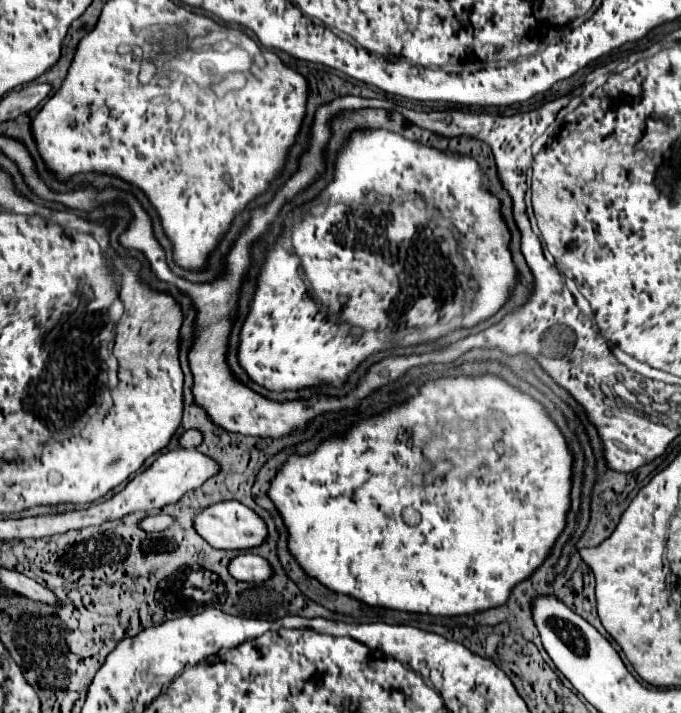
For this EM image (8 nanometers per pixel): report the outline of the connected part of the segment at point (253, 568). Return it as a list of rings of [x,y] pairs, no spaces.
[[[251,552],[237,556],[233,564],[229,564],[229,572],[233,578],[243,582],[265,582],[273,576],[271,564],[265,558]]]

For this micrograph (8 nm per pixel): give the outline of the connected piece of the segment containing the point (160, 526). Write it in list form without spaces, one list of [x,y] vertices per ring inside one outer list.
[[[161,512],[161,514],[157,514],[157,516],[147,516],[147,518],[141,522],[141,528],[145,528],[145,532],[159,532],[159,530],[167,530],[173,522],[175,522],[173,516]]]

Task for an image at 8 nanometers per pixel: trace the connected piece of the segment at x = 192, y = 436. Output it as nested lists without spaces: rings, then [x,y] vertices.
[[[187,430],[183,436],[181,436],[181,446],[183,448],[197,448],[203,440],[203,434],[199,430]]]

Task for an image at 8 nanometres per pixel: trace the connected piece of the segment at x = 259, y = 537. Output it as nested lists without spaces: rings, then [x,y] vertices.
[[[227,500],[209,506],[195,518],[195,528],[209,544],[213,544],[213,548],[223,548],[223,550],[251,550],[261,546],[269,536],[263,518],[237,500]]]

